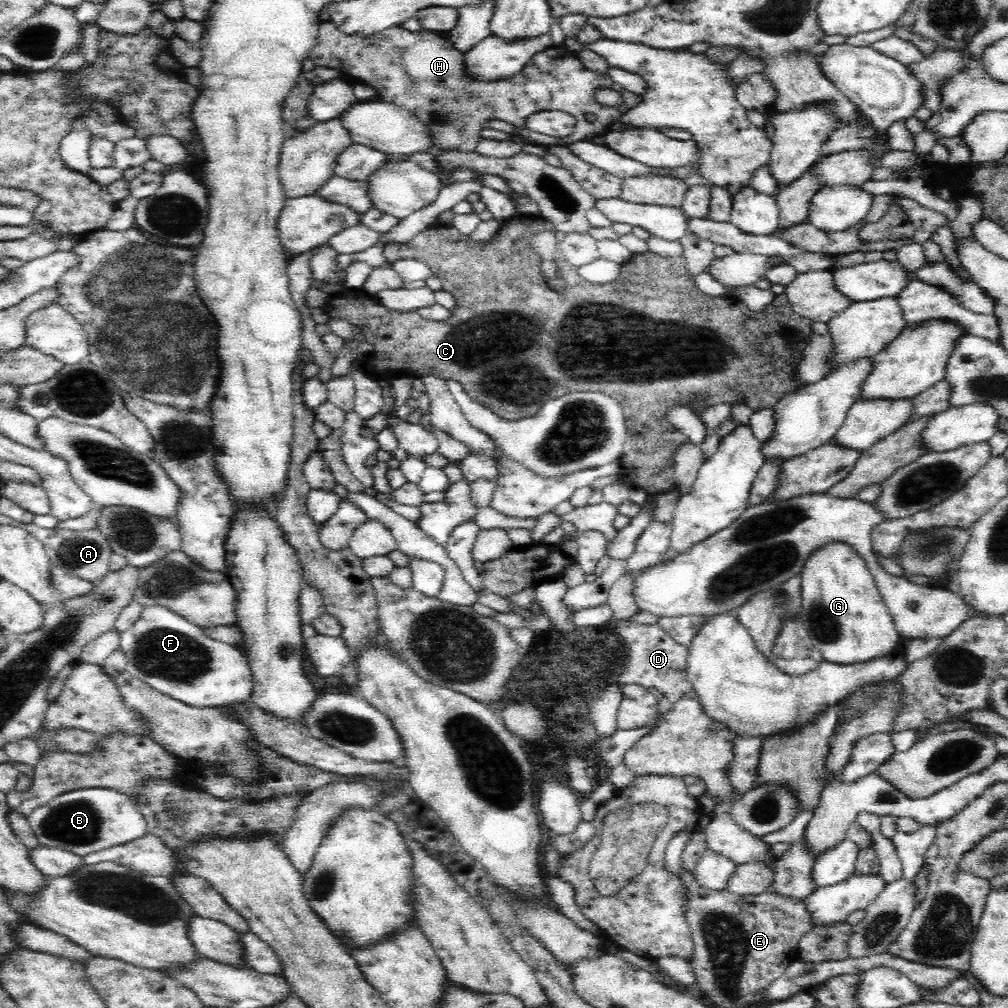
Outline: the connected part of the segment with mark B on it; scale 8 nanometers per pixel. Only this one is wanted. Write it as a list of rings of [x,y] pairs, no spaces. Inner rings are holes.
[[[80,788],[38,805],[25,817],[43,846],[88,856],[126,844],[146,833],[146,821],[130,796],[111,788]]]

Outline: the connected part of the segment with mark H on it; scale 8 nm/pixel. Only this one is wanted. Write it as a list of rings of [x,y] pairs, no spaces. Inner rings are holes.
[[[326,17],[320,18],[317,24],[317,35],[315,36],[315,45],[307,52],[307,57],[317,65],[328,66],[338,69],[346,76],[346,79],[352,82],[363,83],[376,92],[377,100],[388,100],[414,111],[416,116],[424,123],[432,127],[434,137],[436,137],[436,146],[440,149],[450,150],[475,150],[476,141],[480,138],[479,132],[487,126],[491,119],[504,120],[508,122],[516,135],[526,143],[535,145],[567,145],[582,140],[590,133],[606,133],[605,126],[610,119],[624,114],[627,110],[642,104],[646,97],[640,93],[630,92],[623,86],[617,85],[607,72],[596,71],[586,67],[584,61],[576,50],[568,46],[550,46],[542,52],[536,53],[525,64],[525,67],[516,76],[510,80],[502,82],[471,82],[463,75],[463,55],[456,52],[446,38],[440,37],[431,30],[420,29],[410,31],[404,28],[401,23],[396,23],[390,28],[380,29],[380,32],[370,33],[364,36],[362,33],[347,33],[336,26],[334,21]],[[607,90],[615,92],[620,103],[602,103],[598,99],[598,92]],[[545,110],[561,110],[576,117],[576,128],[570,136],[555,137],[542,134],[528,127],[528,118],[538,112]],[[588,116],[594,116],[594,121],[590,122]]]

